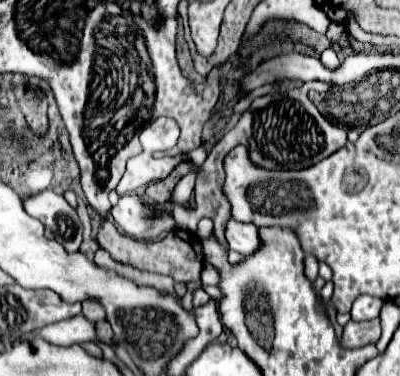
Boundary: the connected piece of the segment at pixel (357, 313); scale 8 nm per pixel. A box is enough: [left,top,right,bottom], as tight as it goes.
[350,296,384,322]

